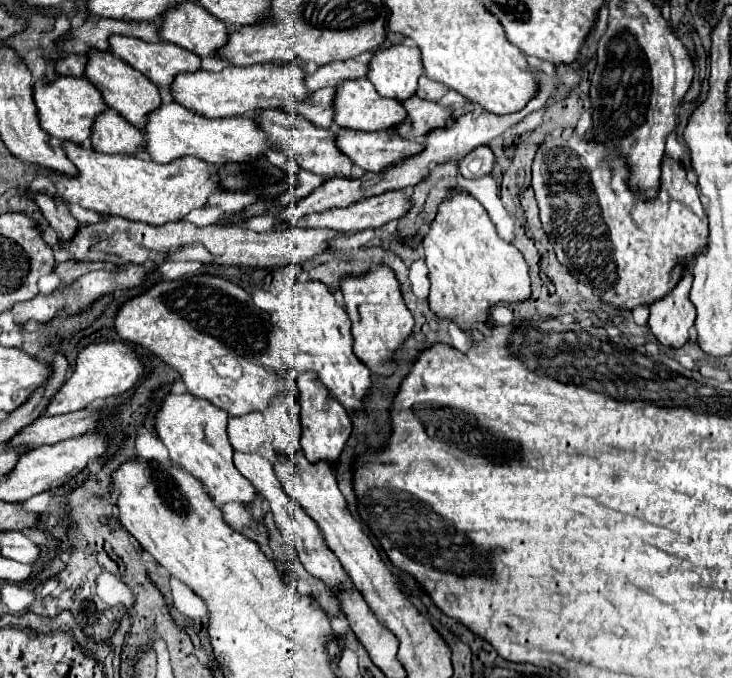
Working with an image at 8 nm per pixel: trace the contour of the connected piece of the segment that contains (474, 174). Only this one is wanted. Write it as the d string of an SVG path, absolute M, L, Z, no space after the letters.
M479 146L473 150L473 154L469 154L469 158L463 158L459 162L459 172L463 178L481 178L493 170L493 164L495 156L489 146Z

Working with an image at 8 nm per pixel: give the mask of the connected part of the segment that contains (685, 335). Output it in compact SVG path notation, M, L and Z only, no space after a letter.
M685 268L677 286L649 306L649 328L665 346L679 348L689 340L689 330L695 322L695 306L689 300L691 282L691 268Z

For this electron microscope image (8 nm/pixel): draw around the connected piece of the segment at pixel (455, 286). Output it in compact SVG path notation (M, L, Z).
M459 188L449 190L449 196L439 204L437 216L429 224L429 232L423 236L421 244L425 250L425 262L431 280L431 310L441 318L455 318L465 330L471 330L473 322L485 322L489 308L497 302L521 302L531 296L529 266L523 260L523 254L513 244L499 238L487 210L479 204L479 200L475 200L471 194L465 194Z

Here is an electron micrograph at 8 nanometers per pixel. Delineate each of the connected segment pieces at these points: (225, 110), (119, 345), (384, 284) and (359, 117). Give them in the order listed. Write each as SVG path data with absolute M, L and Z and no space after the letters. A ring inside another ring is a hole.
M251 64L251 66L227 66L221 72L183 72L177 74L169 94L173 102L209 118L225 116L243 116L253 110L283 108L297 102L303 102L309 96L309 90L303 86L305 72L299 66L279 66L279 64Z
M123 342L89 344L87 348L83 348L79 352L73 374L67 378L67 382L49 400L43 414L45 416L57 416L57 414L65 414L65 412L75 412L75 410L81 410L95 400L119 396L119 394L131 390L143 372L145 372L145 366L131 346L127 346Z
M379 264L363 276L343 276L341 294L345 300L345 312L351 320L353 350L357 358L361 358L361 362L365 362L365 366L375 374L391 374L393 368L389 362L393 358L393 350L399 348L413 330L413 316L401 298L395 272L389 266Z
M357 78L357 80L343 80L337 88L335 88L335 98L333 98L333 110L335 110L335 122L341 128L353 128L353 130L365 130L365 132L373 132L373 130L387 130L393 128L397 124L401 124L401 120L405 120L405 110L399 102L395 102L393 98L383 98L377 94L377 90L373 88L373 84L367 78Z

